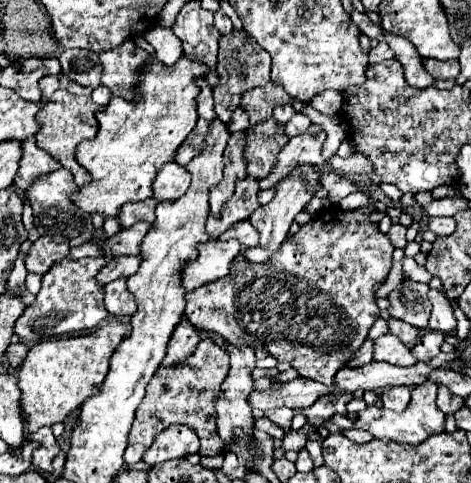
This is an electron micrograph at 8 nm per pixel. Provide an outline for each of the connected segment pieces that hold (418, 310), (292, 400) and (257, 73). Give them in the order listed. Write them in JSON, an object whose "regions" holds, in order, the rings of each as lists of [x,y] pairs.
{"regions":[[[[405,279],[389,293],[389,313],[395,319],[401,319],[409,325],[427,325],[429,323],[429,287],[425,283],[413,283]]],[[[293,379],[281,387],[269,387],[265,391],[253,389],[249,395],[249,405],[253,409],[275,409],[275,407],[291,407],[291,409],[299,409],[299,407],[309,407],[313,405],[321,395],[329,393],[329,387],[317,383],[317,381],[309,381],[309,379]]],[[[233,29],[229,35],[223,35],[219,39],[219,63],[217,63],[219,87],[213,89],[213,97],[215,99],[241,99],[245,91],[259,87],[259,83],[265,85],[269,81],[269,69],[271,69],[269,53],[265,53],[265,49],[261,49],[257,41],[249,37],[249,33],[245,33],[243,29],[241,31]]]]}

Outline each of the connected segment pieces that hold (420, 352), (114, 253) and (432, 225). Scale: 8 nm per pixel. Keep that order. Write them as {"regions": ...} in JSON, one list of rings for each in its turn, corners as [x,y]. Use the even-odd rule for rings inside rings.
{"regions":[[[[429,331],[429,333],[425,333],[425,335],[417,341],[417,345],[411,349],[411,353],[417,357],[417,361],[429,361],[429,359],[433,359],[433,357],[437,357],[437,355],[441,353],[439,347],[441,347],[443,339],[445,339],[443,333],[439,333],[439,331]]],[[[139,221],[139,223],[135,223],[133,227],[121,229],[117,235],[109,237],[107,243],[103,245],[105,259],[109,261],[109,259],[119,257],[119,255],[139,255],[139,251],[141,251],[141,241],[143,241],[143,237],[147,235],[147,231],[149,231],[151,227],[153,227],[151,223]]],[[[431,217],[429,219],[429,229],[437,237],[447,237],[455,231],[455,219],[453,217]]]]}

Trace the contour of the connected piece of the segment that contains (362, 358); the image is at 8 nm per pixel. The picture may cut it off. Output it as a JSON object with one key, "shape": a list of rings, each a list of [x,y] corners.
{"shape":[[[367,339],[367,341],[365,341],[365,345],[357,351],[355,359],[353,359],[353,361],[349,361],[349,365],[351,365],[351,367],[361,367],[361,365],[371,363],[371,361],[373,361],[373,341],[371,341],[371,339]]]}

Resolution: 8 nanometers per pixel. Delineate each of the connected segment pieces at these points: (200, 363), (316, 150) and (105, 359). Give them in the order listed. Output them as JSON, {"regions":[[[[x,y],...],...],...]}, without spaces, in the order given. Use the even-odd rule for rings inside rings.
{"regions":[[[[201,339],[195,353],[189,355],[181,363],[173,363],[171,367],[159,367],[153,375],[153,379],[147,385],[147,393],[135,413],[135,421],[129,433],[129,445],[125,449],[125,463],[133,465],[139,463],[143,453],[151,447],[153,439],[165,431],[173,423],[181,423],[191,427],[199,439],[201,449],[199,455],[213,457],[223,453],[225,443],[217,435],[217,413],[215,413],[215,399],[221,391],[221,381],[225,379],[225,373],[229,373],[229,353],[215,345],[211,339]]],[[[311,125],[305,133],[289,139],[289,143],[277,155],[275,169],[269,173],[269,177],[259,181],[259,189],[263,191],[263,189],[271,189],[273,185],[277,185],[277,181],[281,181],[285,175],[293,171],[293,165],[297,165],[297,161],[309,161],[311,165],[321,167],[323,165],[323,157],[321,157],[323,143],[325,143],[325,131],[317,125]]],[[[107,321],[93,333],[79,337],[65,337],[37,343],[29,349],[25,363],[17,373],[17,385],[21,389],[21,411],[25,417],[25,431],[35,433],[41,427],[63,423],[65,417],[75,411],[109,371],[109,357],[121,343],[121,337],[129,331],[129,321]]]]}

